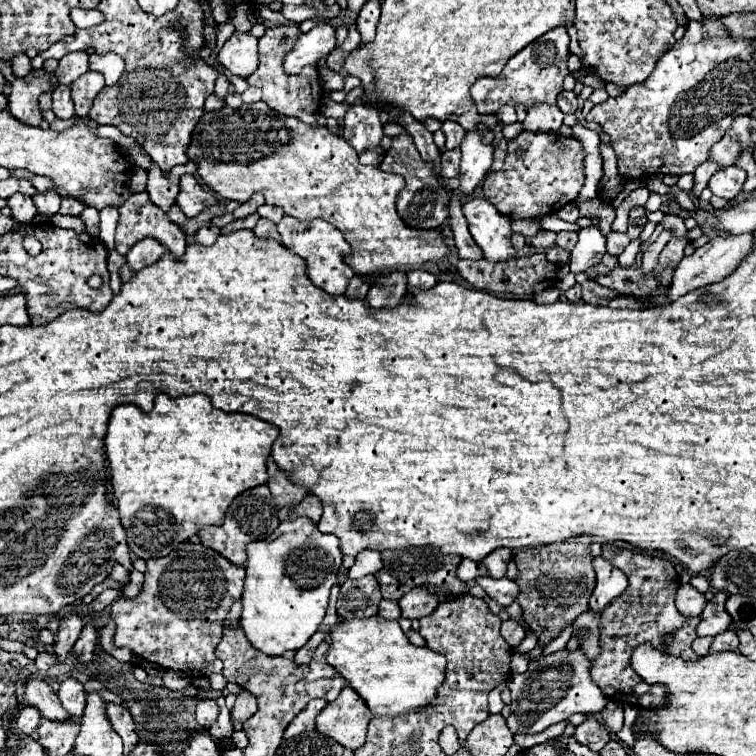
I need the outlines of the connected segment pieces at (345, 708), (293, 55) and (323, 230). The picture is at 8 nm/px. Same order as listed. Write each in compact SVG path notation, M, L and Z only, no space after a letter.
M345 687L339 697L319 713L317 731L355 751L365 743L369 719L371 713L365 701L361 701L353 687Z
M317 23L309 33L299 37L293 51L285 57L285 73L295 75L301 73L305 65L317 65L319 59L335 49L335 43L335 27L331 23Z
M283 215L283 219L277 223L277 229L281 233L281 243L307 261L307 267L309 267L307 275L317 287L325 289L331 295L345 293L345 289L347 289L349 281L355 277L355 273L349 265L345 265L345 257L351 253L351 247L343 239L339 229L335 229L333 225L329 225L327 221L321 221L321 219L299 221L291 215Z

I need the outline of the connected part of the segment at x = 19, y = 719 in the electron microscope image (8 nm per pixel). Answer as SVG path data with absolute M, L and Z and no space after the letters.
M33 707L21 709L15 717L15 727L23 735L31 735L39 727L39 723L41 723L41 713L39 713L39 709L33 709Z

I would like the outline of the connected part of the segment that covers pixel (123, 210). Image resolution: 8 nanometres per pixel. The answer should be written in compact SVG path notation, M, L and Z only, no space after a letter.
M133 193L121 207L119 207L119 225L115 231L115 251L127 255L127 251L141 239L153 237L157 239L173 257L181 257L187 247L187 235L179 229L179 225L171 223L167 215L149 201L147 193Z

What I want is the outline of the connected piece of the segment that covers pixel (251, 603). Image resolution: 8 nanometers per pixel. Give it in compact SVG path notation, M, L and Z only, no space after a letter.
M309 517L283 521L267 539L249 543L241 625L251 645L265 655L301 649L325 617L329 591L337 581L341 561L337 537L321 533Z

